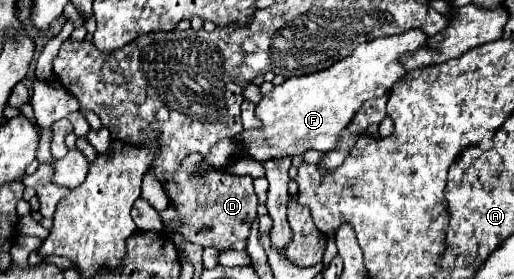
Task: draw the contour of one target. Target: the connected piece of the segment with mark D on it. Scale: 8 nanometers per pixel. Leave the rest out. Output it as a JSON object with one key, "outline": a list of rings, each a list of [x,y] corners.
{"outline":[[[198,152],[188,154],[180,162],[180,168],[174,172],[174,176],[162,184],[162,188],[170,200],[170,206],[180,216],[182,224],[178,226],[178,234],[182,234],[186,242],[200,244],[202,248],[214,246],[218,250],[228,250],[234,242],[250,236],[258,206],[252,178],[228,172],[208,172],[202,180],[198,180],[196,176],[190,176],[190,172],[194,172],[200,162],[202,156]]]}

